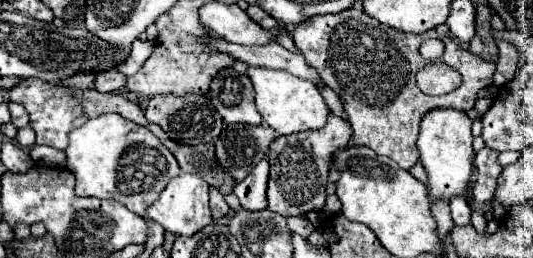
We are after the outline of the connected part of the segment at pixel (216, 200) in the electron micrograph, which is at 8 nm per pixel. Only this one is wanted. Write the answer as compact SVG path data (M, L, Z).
M211 191L211 213L213 213L213 219L221 219L229 213L229 205L225 203L223 195L217 191Z

